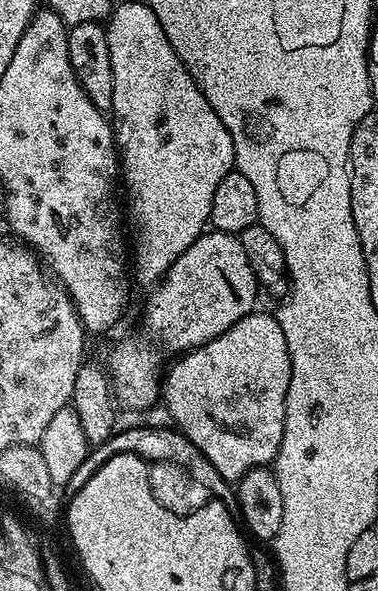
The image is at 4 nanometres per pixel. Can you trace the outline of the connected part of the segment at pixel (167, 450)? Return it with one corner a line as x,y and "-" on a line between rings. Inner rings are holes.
175,427
170,429
138,428
123,430
120,428
107,441
88,448
85,459
81,463
81,467
77,467
77,472
74,473
73,479
69,479
69,483
61,486
61,493
64,493
64,498
70,499
74,497
77,491
81,491
81,487
85,487
85,483
89,483
89,479
93,479
93,475
97,475
99,468
109,459
116,457
118,453
132,453
140,457
142,461
148,463
167,461
170,464
176,464
177,467
184,468
189,475
193,475
195,479
199,479
208,488
212,498
222,501
223,506
232,515
238,514
239,499
236,490
221,476
217,471
217,467
213,467
213,463
209,463
209,459
205,459
203,452
185,434
179,432
178,428

